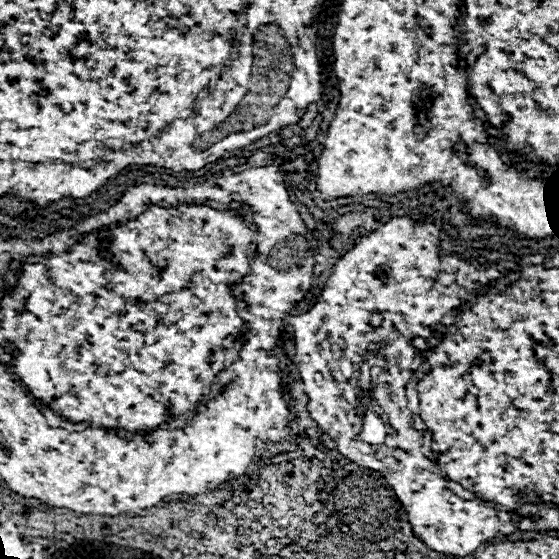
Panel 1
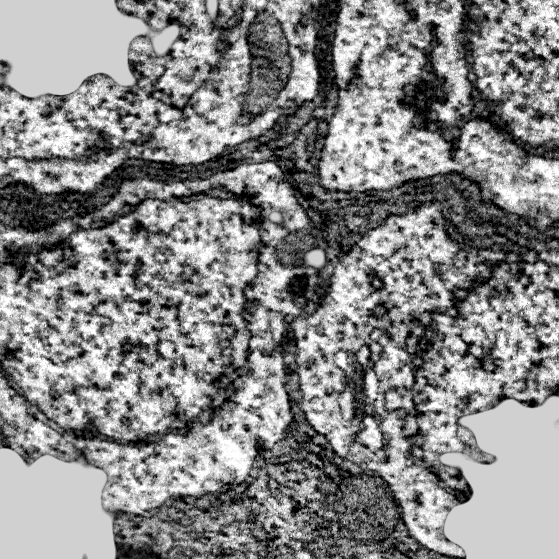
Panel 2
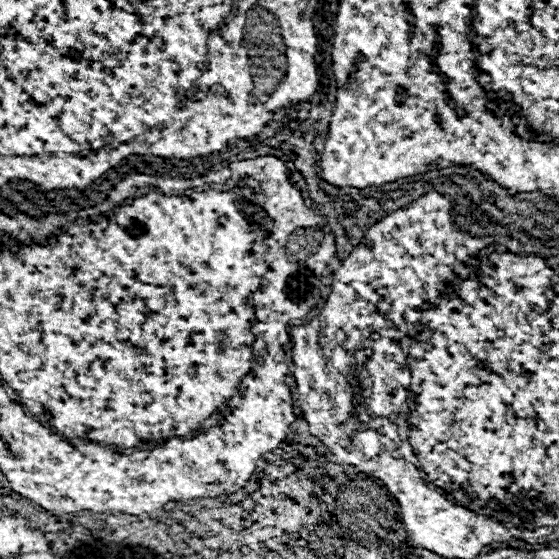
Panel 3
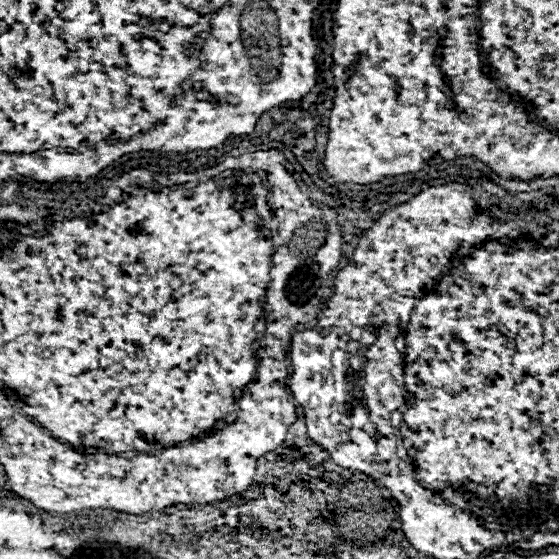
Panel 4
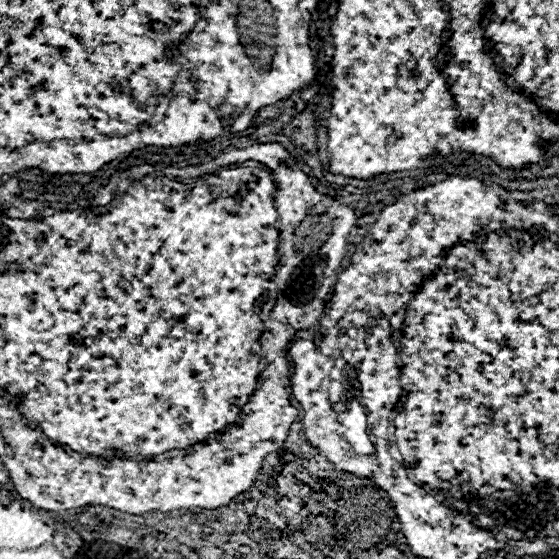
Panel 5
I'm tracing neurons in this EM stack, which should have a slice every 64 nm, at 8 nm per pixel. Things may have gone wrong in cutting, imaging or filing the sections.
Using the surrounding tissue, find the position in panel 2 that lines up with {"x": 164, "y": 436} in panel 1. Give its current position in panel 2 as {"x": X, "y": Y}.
{"x": 164, "y": 436}

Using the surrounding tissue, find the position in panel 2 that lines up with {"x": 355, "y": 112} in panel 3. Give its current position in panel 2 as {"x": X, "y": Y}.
{"x": 355, "y": 112}

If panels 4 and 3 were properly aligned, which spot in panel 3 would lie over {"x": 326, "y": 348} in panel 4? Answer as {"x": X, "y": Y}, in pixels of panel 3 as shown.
{"x": 326, "y": 348}

